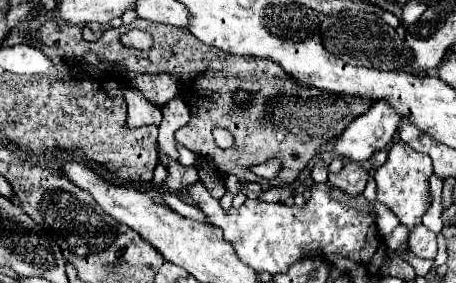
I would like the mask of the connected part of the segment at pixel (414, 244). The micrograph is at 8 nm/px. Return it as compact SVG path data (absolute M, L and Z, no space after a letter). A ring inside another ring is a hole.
M419 225L415 233L408 238L408 245L411 253L421 259L434 260L438 251L438 242L433 231L427 231L425 225Z

